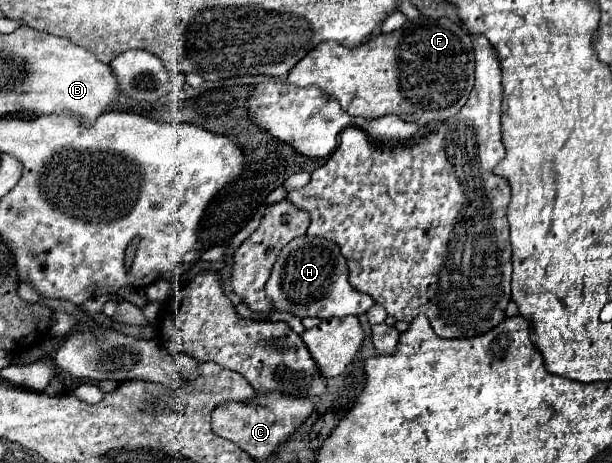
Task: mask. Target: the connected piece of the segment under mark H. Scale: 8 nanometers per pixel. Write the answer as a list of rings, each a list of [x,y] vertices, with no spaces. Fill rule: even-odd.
[[[301,235],[293,243],[285,245],[273,265],[271,277],[265,285],[265,295],[275,305],[275,311],[291,313],[299,319],[303,317],[347,317],[367,313],[375,301],[365,293],[359,293],[349,283],[347,259],[341,255],[339,245],[323,237]],[[297,243],[297,245],[295,245]]]

